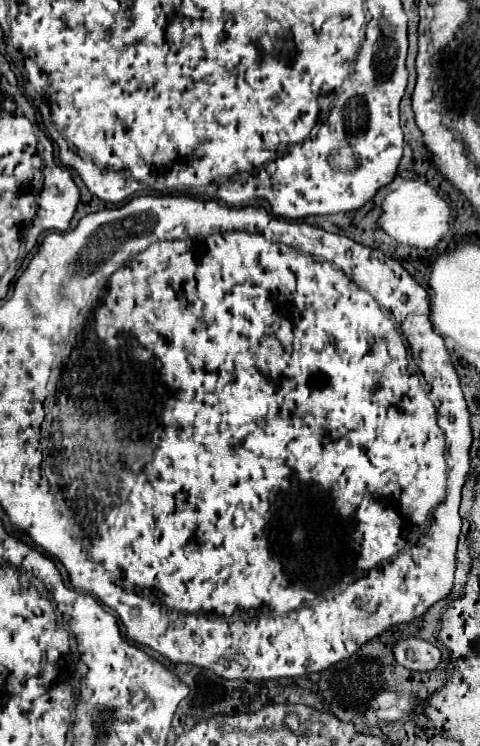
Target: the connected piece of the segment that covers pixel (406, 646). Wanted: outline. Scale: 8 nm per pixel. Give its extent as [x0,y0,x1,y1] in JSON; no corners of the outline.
[394,637,442,671]

